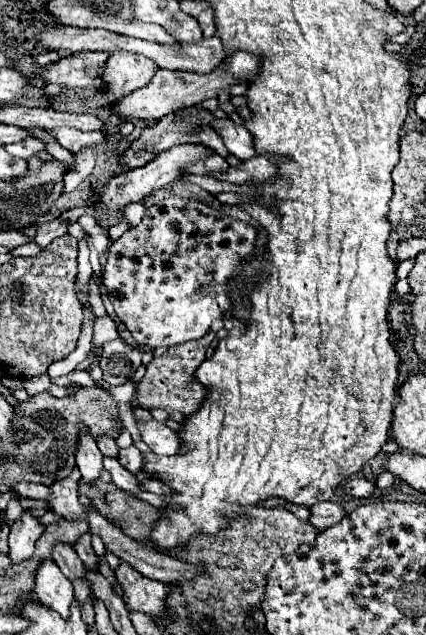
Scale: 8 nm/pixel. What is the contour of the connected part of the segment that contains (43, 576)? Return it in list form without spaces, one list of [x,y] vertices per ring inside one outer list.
[[[44,559],[44,563],[38,565],[34,581],[34,593],[40,603],[52,607],[62,617],[70,615],[74,589],[72,583],[62,575],[62,571],[58,571],[58,565],[52,559]]]

